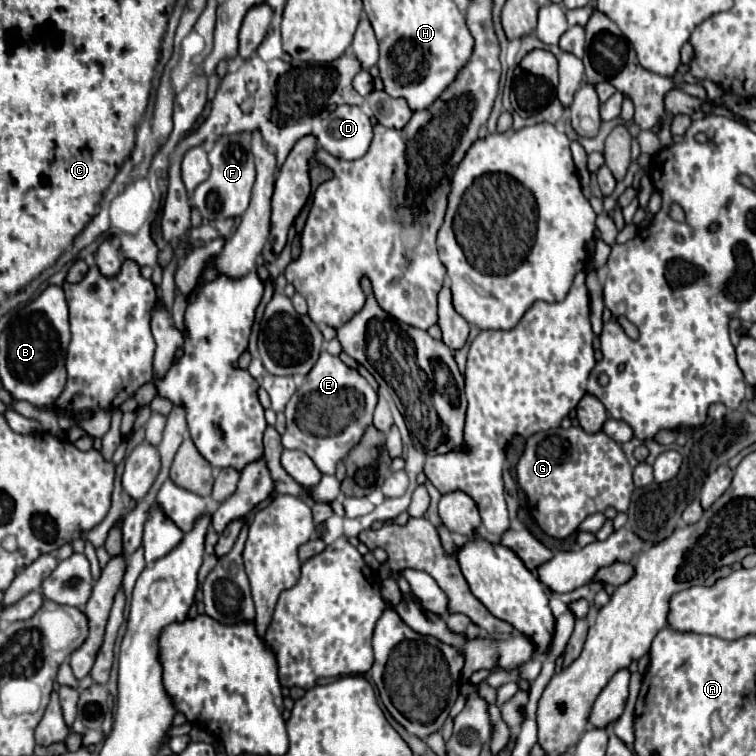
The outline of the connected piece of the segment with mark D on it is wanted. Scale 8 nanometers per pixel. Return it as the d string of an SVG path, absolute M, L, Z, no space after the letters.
M337 106L315 128L317 144L343 160L361 158L371 144L373 124L359 106Z

